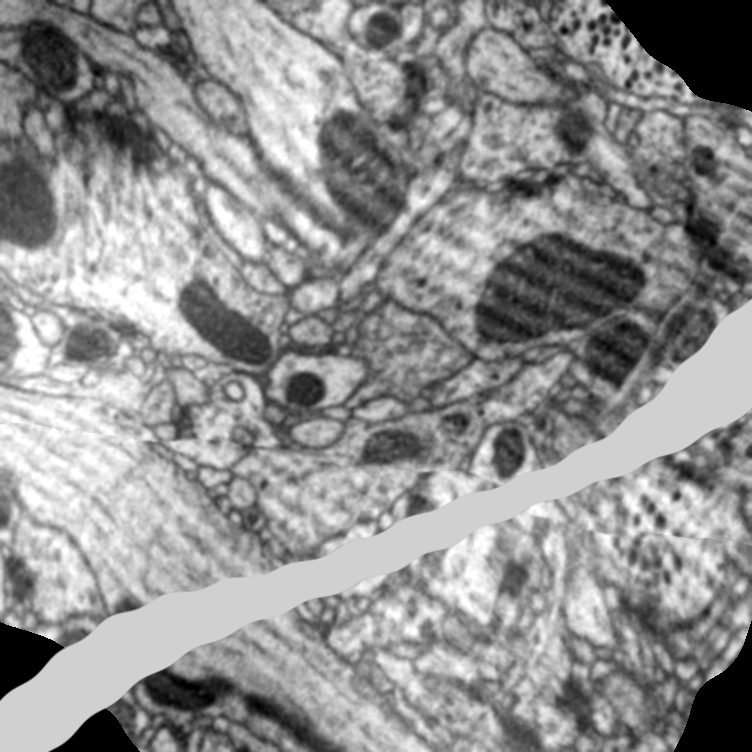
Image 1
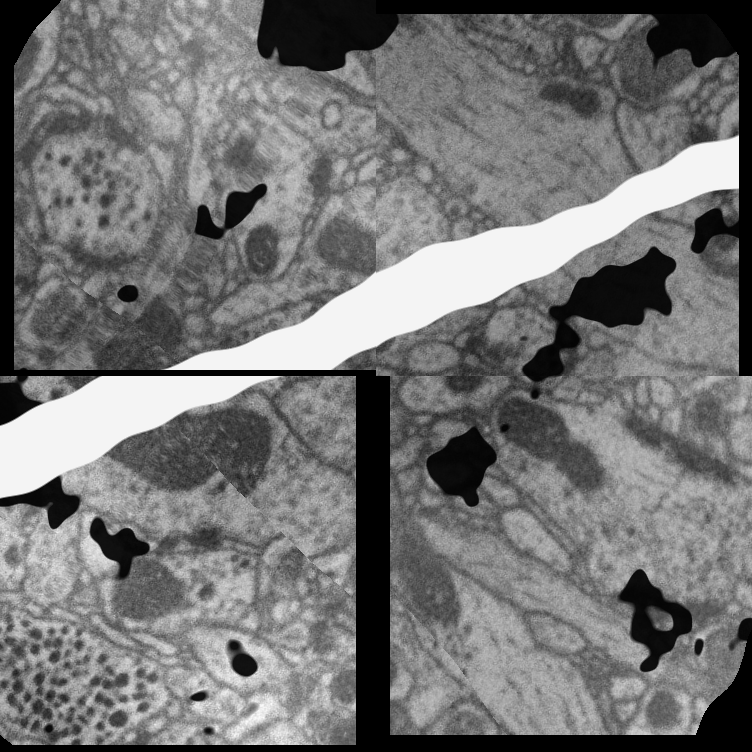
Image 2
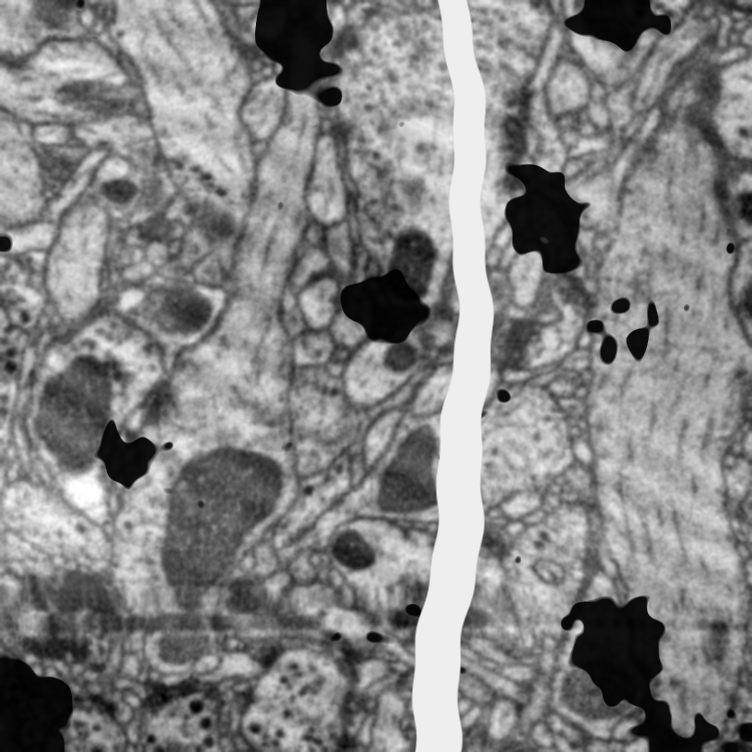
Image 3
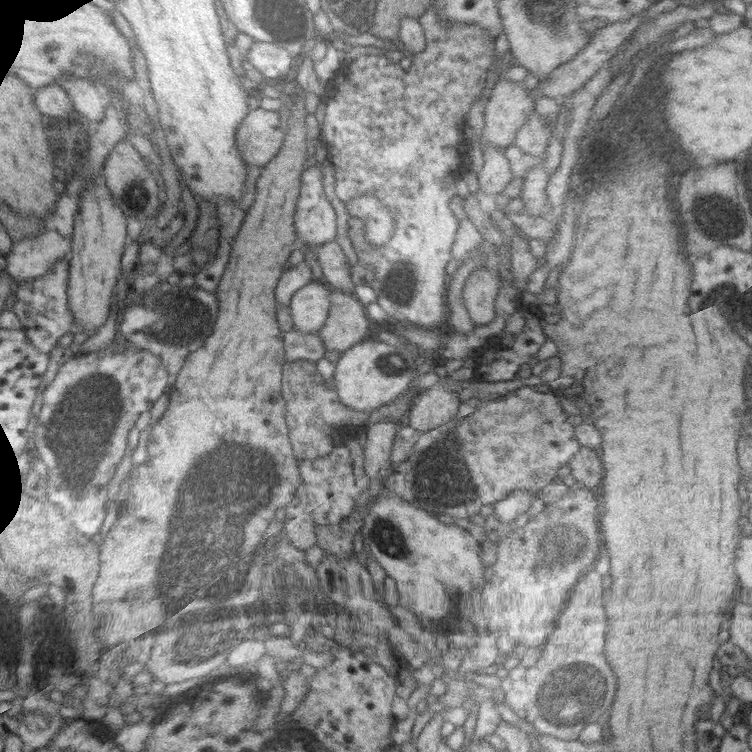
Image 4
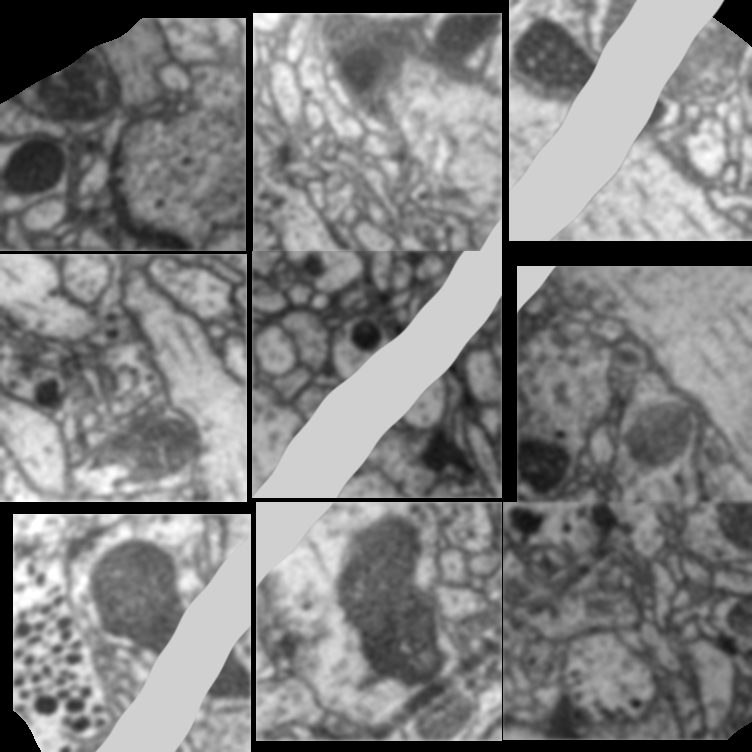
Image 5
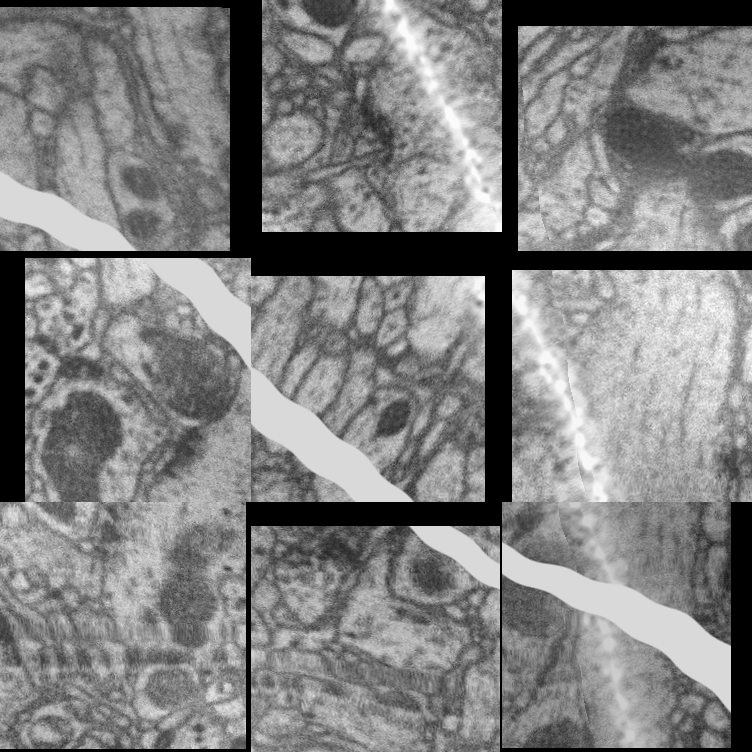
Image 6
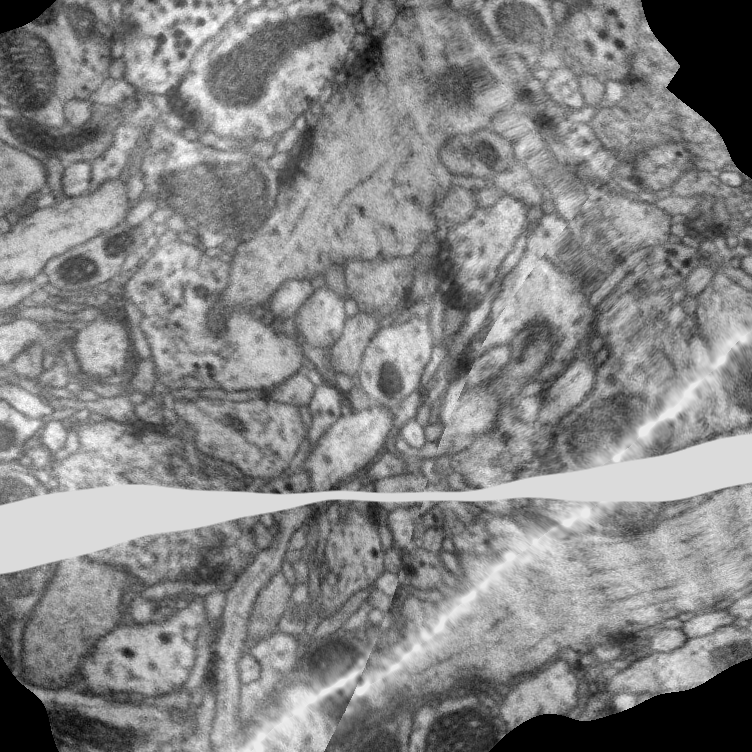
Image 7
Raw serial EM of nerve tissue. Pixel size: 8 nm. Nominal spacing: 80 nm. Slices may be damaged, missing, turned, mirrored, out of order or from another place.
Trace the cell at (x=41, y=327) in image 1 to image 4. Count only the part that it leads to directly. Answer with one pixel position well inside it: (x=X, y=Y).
(x=508, y=108)

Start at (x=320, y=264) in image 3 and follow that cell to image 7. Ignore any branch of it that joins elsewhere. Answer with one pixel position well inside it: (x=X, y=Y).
(x=286, y=302)

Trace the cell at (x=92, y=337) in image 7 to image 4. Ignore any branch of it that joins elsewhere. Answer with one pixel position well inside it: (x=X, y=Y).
(x=261, y=136)

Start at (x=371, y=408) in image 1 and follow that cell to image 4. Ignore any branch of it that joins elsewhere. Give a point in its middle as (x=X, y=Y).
(x=380, y=438)

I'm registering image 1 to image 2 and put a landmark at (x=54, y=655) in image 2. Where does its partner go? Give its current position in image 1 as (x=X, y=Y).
(x=646, y=60)

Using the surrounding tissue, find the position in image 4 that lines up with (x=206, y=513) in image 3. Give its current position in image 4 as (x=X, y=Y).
(x=209, y=507)

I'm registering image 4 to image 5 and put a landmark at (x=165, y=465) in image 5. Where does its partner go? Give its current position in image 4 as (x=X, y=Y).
(x=172, y=342)

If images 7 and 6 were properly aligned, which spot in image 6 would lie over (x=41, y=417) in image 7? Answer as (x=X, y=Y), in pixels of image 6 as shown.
(x=330, y=51)

